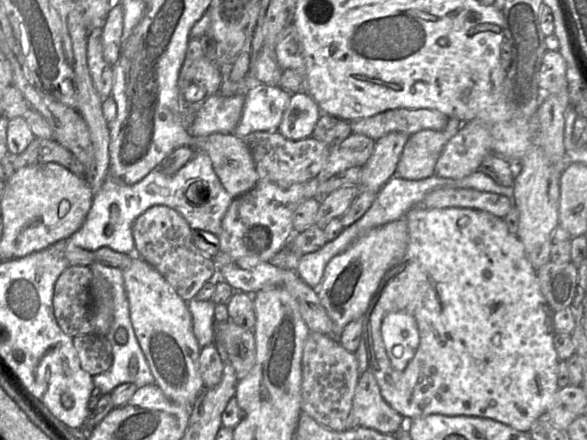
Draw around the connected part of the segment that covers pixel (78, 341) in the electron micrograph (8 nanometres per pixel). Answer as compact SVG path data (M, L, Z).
M96 333L83 334L73 338L82 369L91 376L108 371L113 364L110 341Z

